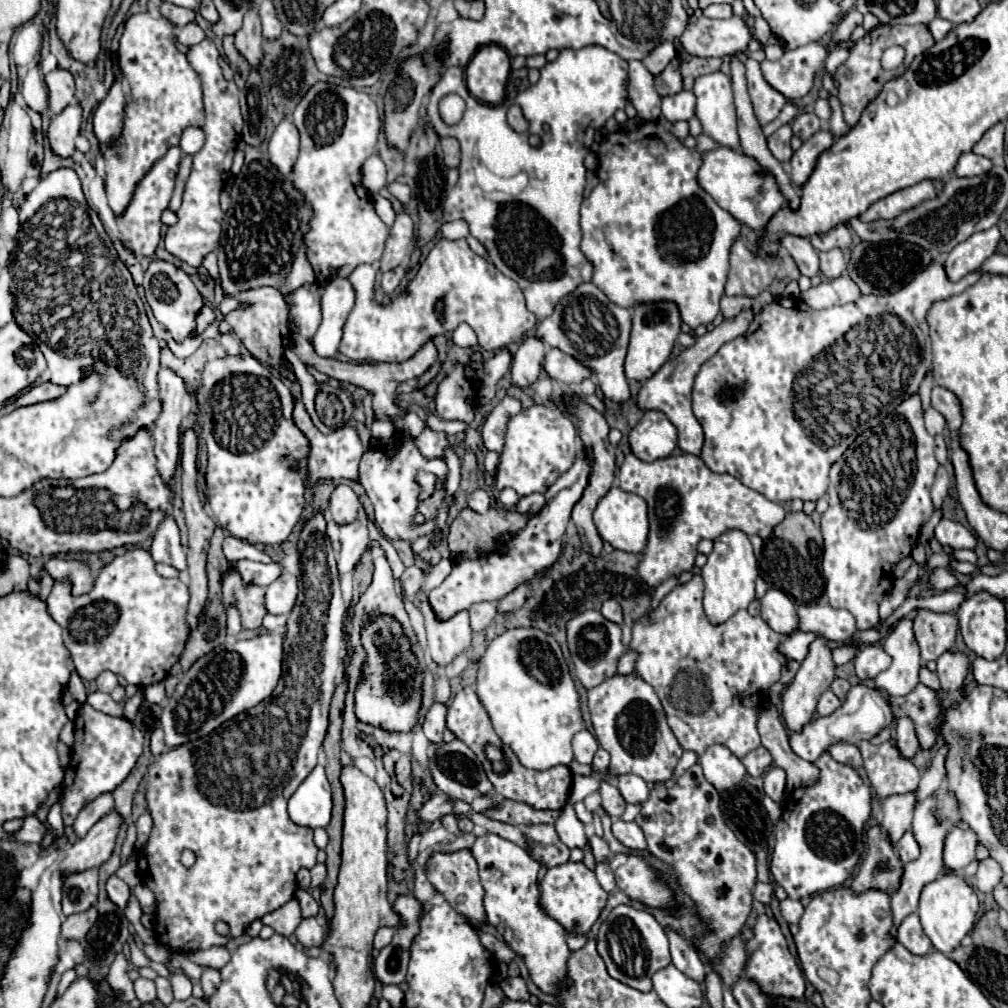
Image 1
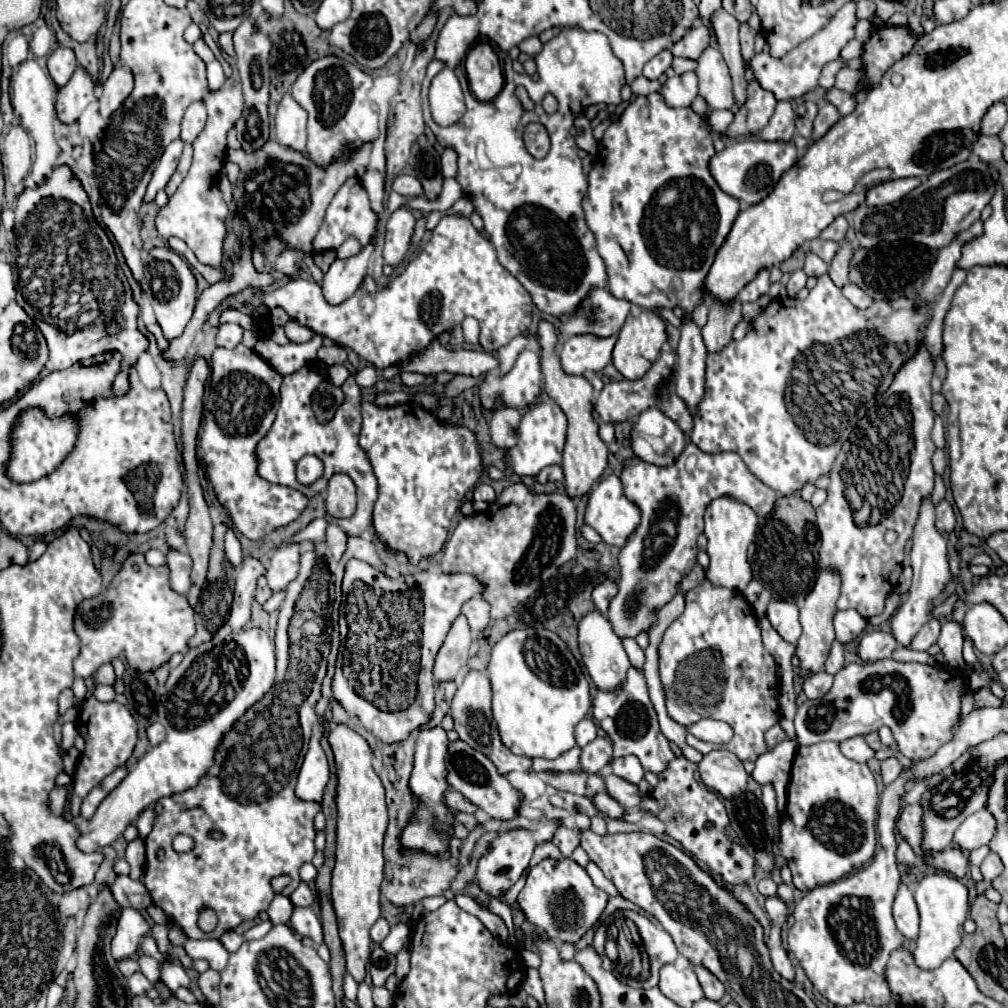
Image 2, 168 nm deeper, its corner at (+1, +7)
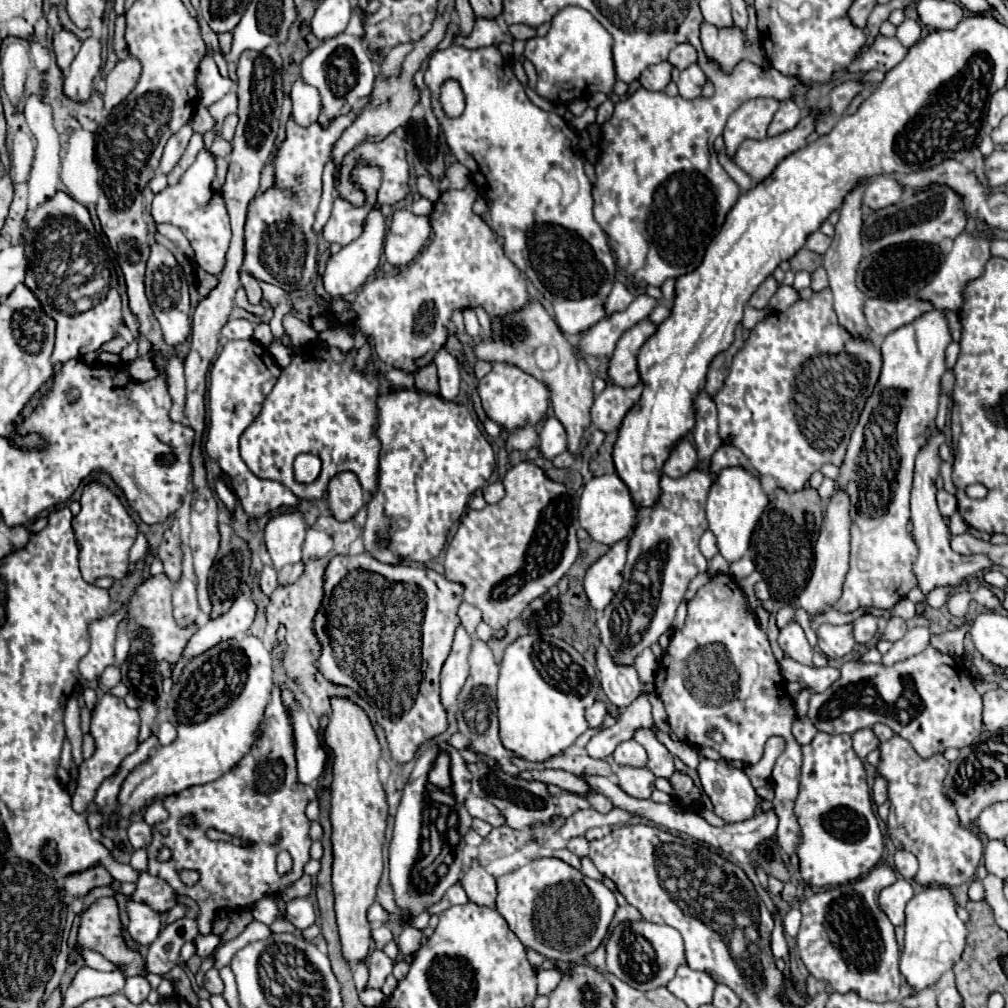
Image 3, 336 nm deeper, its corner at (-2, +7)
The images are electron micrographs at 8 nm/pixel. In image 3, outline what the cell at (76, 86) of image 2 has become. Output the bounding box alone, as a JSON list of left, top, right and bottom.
[64,37,102,103]

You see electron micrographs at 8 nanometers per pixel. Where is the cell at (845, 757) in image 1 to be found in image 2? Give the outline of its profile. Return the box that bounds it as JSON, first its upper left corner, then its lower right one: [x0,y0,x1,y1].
[841,737,875,763]

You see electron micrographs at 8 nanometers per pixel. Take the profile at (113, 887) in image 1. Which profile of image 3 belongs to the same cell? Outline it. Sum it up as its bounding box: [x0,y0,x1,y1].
[130,871,176,913]

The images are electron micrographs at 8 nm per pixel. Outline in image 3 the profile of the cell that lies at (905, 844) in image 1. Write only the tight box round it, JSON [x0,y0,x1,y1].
[894,851,918,881]

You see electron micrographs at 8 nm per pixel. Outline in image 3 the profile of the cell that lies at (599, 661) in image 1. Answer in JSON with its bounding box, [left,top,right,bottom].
[594,643,654,707]

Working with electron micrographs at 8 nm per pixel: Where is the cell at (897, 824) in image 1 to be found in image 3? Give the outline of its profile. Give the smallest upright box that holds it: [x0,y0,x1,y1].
[798,865,902,1003]

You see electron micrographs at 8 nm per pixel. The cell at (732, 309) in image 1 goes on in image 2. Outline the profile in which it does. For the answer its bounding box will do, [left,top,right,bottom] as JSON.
[701,299,741,353]

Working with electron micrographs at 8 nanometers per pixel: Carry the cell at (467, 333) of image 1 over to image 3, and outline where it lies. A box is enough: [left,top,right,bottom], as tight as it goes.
[464,309,480,337]

